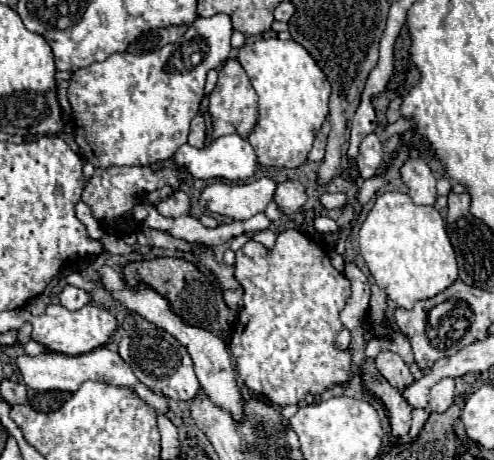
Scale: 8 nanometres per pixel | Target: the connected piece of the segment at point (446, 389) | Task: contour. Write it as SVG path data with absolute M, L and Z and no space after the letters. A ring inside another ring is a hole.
M446 377L430 389L430 411L444 413L454 403L454 379Z

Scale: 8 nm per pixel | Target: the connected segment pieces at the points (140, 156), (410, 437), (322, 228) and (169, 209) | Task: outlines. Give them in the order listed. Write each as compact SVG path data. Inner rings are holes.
M216 13L214 17L198 17L188 31L172 45L162 47L146 55L114 53L102 63L92 63L90 67L78 69L70 79L68 101L74 111L74 133L76 143L86 151L86 159L100 169L112 165L152 165L162 159L170 159L180 145L188 139L190 121L200 111L200 101L204 97L204 81L210 69L222 67L230 53L232 21L226 13Z
M412 409L412 429L410 429L410 433L408 433L406 437L400 439L400 443L410 443L410 441L414 441L414 439L418 437L418 433L422 431L424 423L428 421L428 417L430 417L428 411L424 411L424 409Z
M318 217L318 219L314 221L314 227L316 227L318 233L334 233L334 231L338 231L336 221L332 221L332 219L328 219L328 217Z
M178 189L168 199L162 199L160 203L156 203L156 209L164 217L180 217L180 215L186 215L190 211L190 197L182 189Z

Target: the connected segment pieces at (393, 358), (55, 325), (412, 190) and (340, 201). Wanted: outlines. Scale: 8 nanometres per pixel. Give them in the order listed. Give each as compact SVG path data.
M382 351L382 353L378 353L378 357L374 361L376 361L378 371L386 377L386 381L392 387L396 387L396 389L402 391L402 389L406 389L414 381L408 365L396 353Z
M50 303L46 307L44 315L32 319L32 325L34 325L32 339L42 343L46 349L56 351L56 353L82 355L82 353L88 353L88 351L92 351L96 347L106 345L108 337L118 327L118 321L116 321L116 317L110 311L106 311L102 307L96 307L96 305L90 305L90 303L84 305L78 311L68 311L66 307L58 305L58 303Z
M408 159L400 175L402 181L408 185L408 195L416 205L436 203L436 179L422 159Z
M326 193L326 195L322 195L322 205L324 205L324 209L336 209L336 207L346 207L348 205L348 195L346 193L334 193L334 195L330 195L330 193Z

